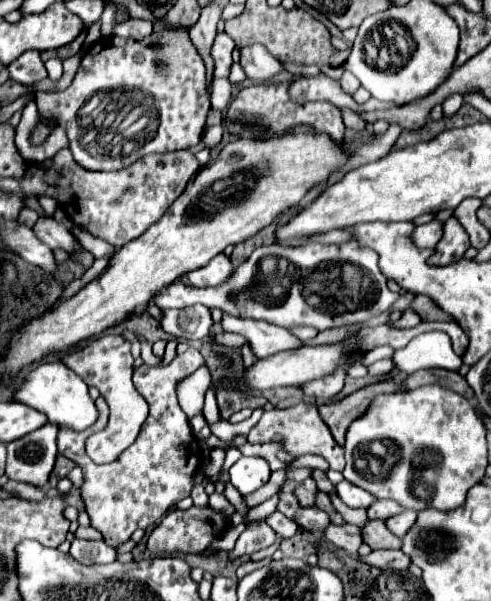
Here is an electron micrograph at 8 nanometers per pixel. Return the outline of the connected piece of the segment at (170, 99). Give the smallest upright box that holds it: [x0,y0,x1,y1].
[38,28,210,170]

